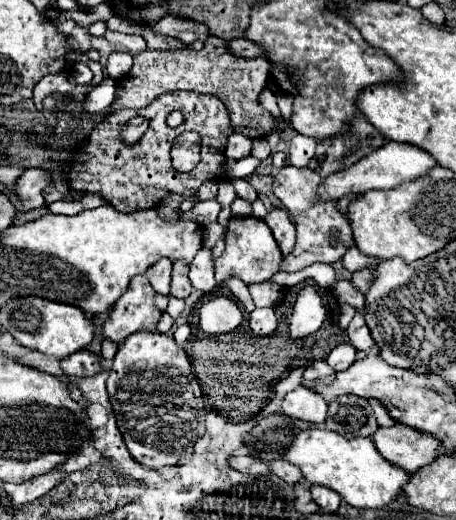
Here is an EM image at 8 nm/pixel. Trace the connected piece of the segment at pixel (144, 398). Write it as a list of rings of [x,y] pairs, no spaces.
[[[138,332],[126,338],[114,356],[114,366],[110,370],[106,390],[128,452],[144,466],[158,470],[164,466],[180,464],[186,456],[194,452],[196,440],[204,436],[204,426],[198,426],[198,416],[206,416],[200,384],[192,376],[192,366],[186,352],[174,342],[174,338],[166,334]]]

